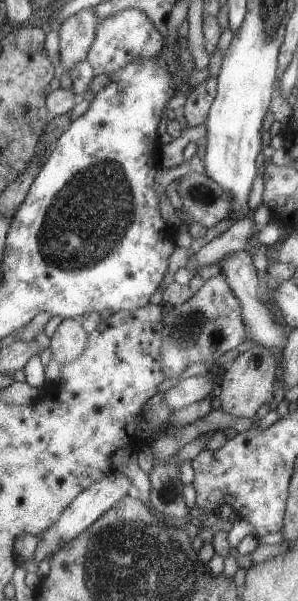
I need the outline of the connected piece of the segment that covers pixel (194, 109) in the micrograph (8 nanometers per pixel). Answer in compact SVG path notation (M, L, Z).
M210 77L190 89L184 106L187 126L198 126L209 120L209 112L217 96L217 78Z

